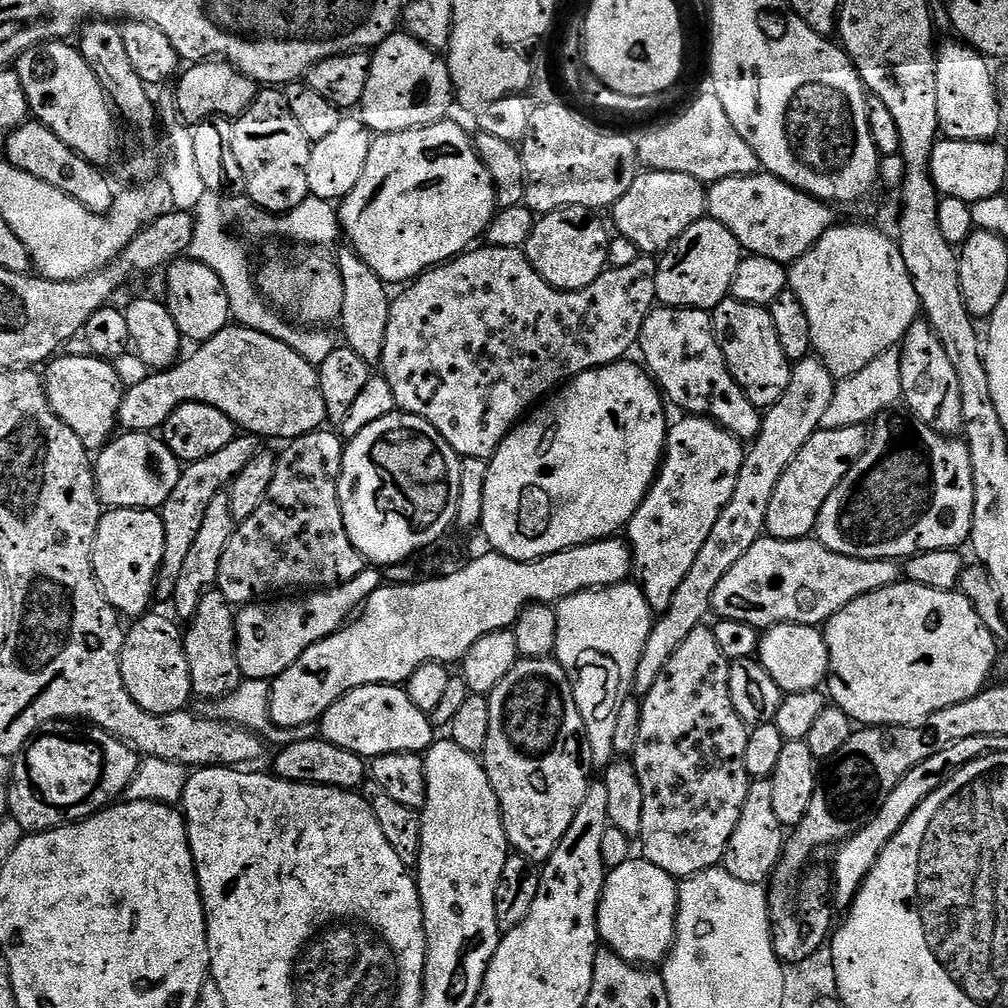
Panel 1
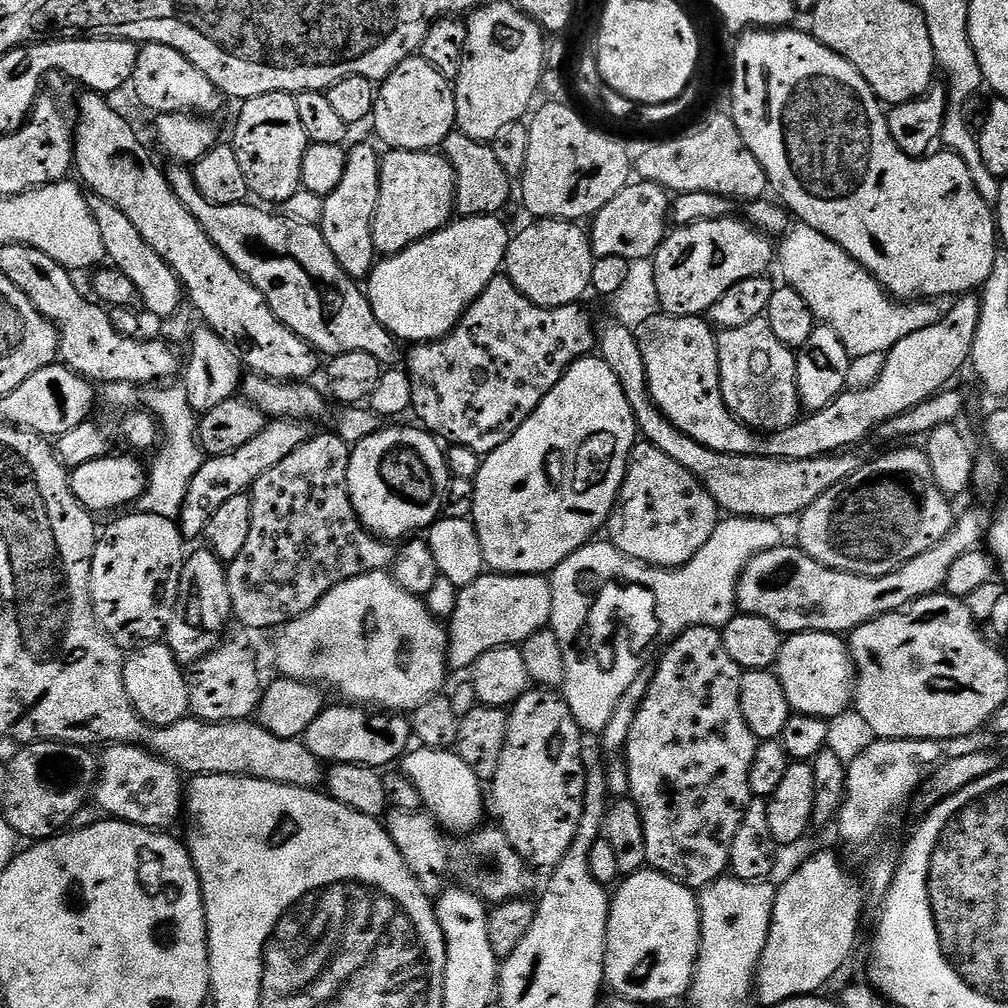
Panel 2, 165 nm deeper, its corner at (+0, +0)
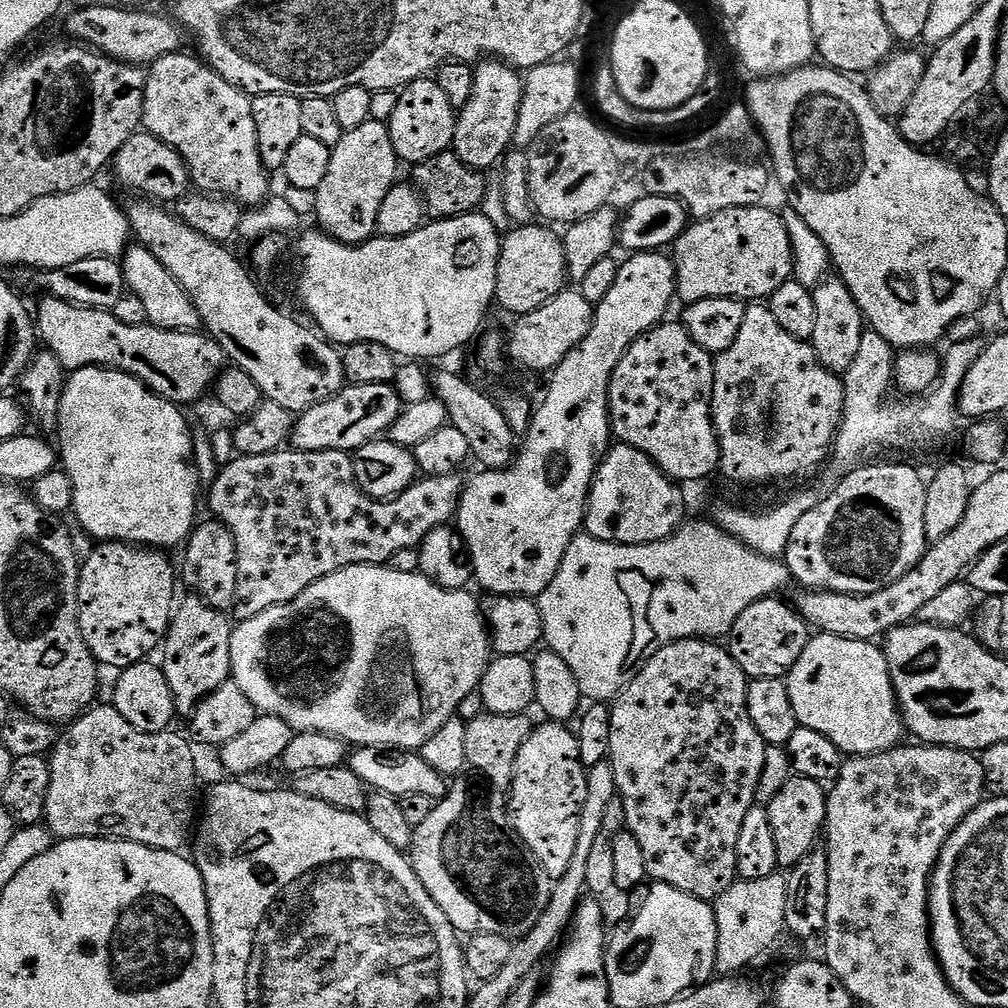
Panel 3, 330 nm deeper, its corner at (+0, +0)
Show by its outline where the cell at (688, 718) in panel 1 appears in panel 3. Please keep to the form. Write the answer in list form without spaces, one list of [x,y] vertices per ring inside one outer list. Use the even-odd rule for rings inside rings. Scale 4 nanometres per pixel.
[[[708,638],[679,640],[658,650],[658,654],[654,654],[654,658],[646,662],[643,670],[630,681],[628,687],[611,705],[608,759],[612,762],[618,797],[625,803],[628,824],[626,831],[638,838],[638,846],[642,846],[642,858],[646,858],[646,870],[655,883],[669,884],[686,894],[694,894],[700,900],[709,902],[716,901],[722,893],[730,890],[730,886],[738,879],[738,834],[742,831],[746,814],[750,814],[756,804],[758,778],[762,778],[762,762],[766,762],[766,750],[769,747],[764,743],[762,734],[758,734],[754,722],[750,722],[750,710],[746,702],[749,683],[748,675],[744,673],[742,666],[738,666],[738,662],[734,662],[723,643],[713,642]]]

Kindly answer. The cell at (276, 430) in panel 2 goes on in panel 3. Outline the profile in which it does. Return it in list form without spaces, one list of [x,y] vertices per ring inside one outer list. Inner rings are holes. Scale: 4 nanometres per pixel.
[[[348,384],[337,396],[295,417],[291,447],[297,452],[338,450],[355,454],[391,430],[398,422],[401,407],[400,395],[392,384]]]

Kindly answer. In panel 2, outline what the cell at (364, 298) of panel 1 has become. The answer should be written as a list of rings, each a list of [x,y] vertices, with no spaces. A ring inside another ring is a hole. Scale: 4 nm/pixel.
[[[356,144],[353,148],[349,147],[347,153],[346,174],[342,174],[342,182],[334,186],[332,193],[324,197],[322,218],[318,222],[318,227],[322,238],[326,238],[326,246],[330,246],[338,266],[346,270],[351,280],[364,282],[378,263],[372,233],[372,215],[378,206],[382,156],[368,144]]]

